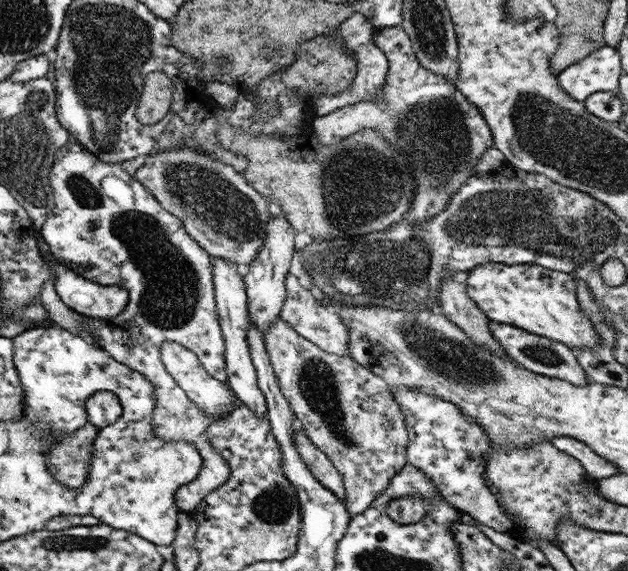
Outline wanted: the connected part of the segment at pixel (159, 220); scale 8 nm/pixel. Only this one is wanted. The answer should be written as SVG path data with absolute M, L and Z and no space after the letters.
M74 140L57 154L51 171L50 183L54 188L54 209L40 227L40 235L49 246L50 252L63 265L78 276L99 285L123 284L128 289L129 299L123 312L110 318L89 318L86 321L94 339L102 349L150 380L155 389L155 410L151 424L159 439L163 441L185 441L191 443L203 455L202 469L193 481L179 487L177 504L181 512L192 513L207 495L218 489L230 478L231 468L226 459L209 443L208 428L213 423L206 411L198 407L186 395L162 362L162 343L175 342L192 351L211 376L227 383L226 342L218 319L217 300L214 294L212 257L185 231L183 224L171 212L165 211L154 198L154 194L142 183L129 176L121 165L105 163Z

